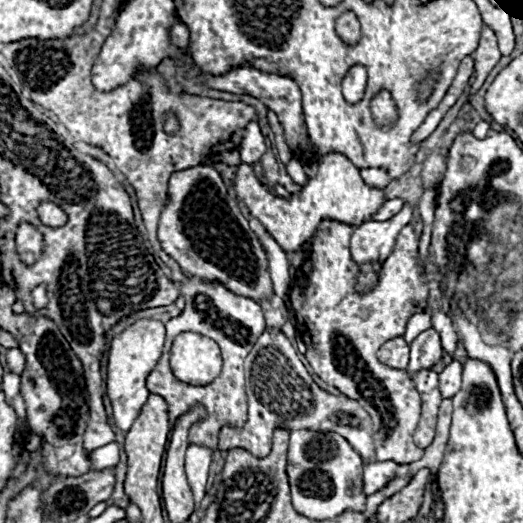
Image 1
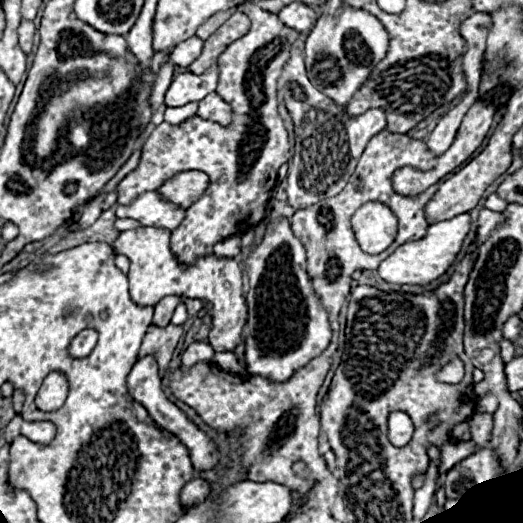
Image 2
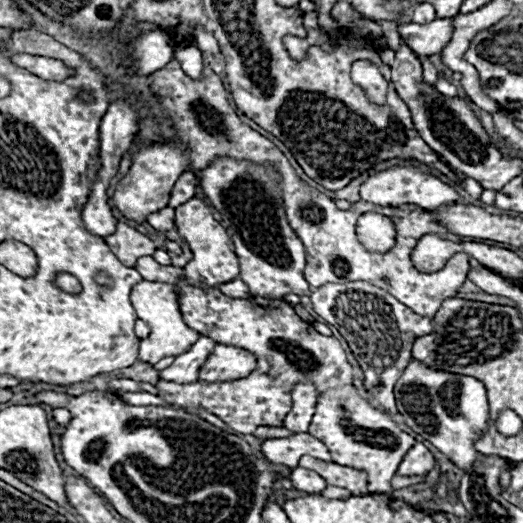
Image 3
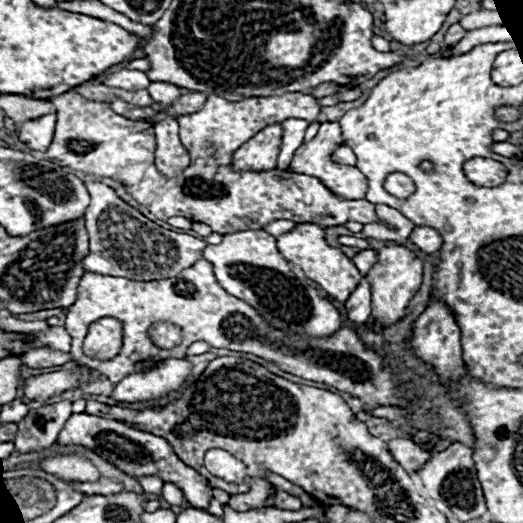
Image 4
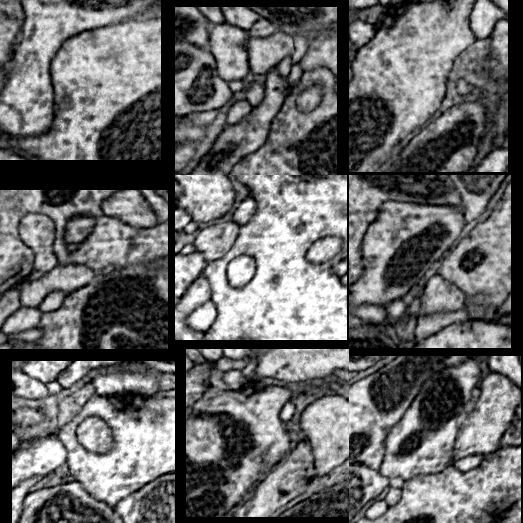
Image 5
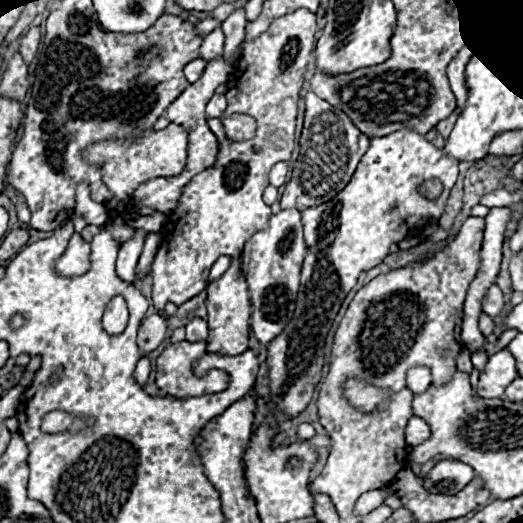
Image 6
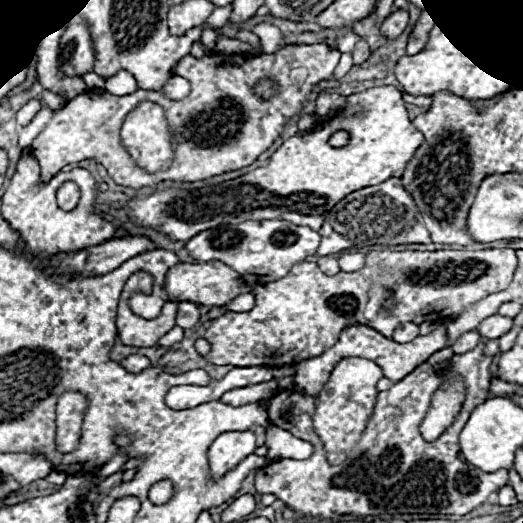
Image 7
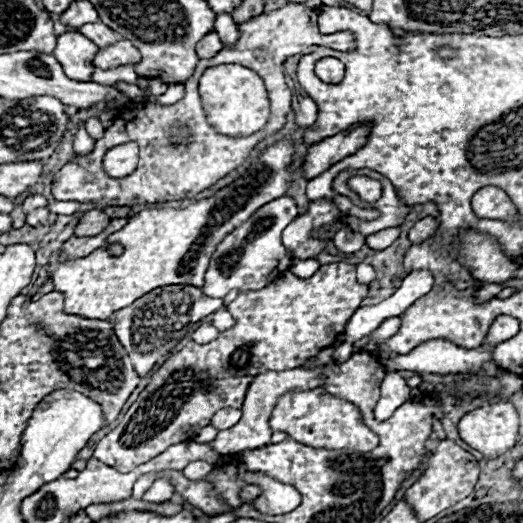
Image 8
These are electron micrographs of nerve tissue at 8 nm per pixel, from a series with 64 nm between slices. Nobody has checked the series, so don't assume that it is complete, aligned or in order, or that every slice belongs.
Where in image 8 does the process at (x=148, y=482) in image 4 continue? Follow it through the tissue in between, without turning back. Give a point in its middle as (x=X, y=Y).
(x=83, y=143)

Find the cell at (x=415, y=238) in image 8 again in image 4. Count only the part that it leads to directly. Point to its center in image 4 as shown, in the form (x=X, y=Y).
(x=425, y=237)

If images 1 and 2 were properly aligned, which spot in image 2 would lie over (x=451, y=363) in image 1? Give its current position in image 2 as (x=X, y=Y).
(x=174, y=65)

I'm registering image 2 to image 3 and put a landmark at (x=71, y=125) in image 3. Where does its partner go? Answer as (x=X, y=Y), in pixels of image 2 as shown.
(x=168, y=476)

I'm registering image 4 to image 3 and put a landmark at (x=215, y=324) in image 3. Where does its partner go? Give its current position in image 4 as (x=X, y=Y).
(x=279, y=186)

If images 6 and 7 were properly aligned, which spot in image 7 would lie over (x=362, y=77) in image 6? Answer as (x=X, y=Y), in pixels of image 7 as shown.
(x=460, y=194)

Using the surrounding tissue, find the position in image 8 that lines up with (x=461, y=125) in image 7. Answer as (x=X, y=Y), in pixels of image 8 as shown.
(x=30, y=334)

